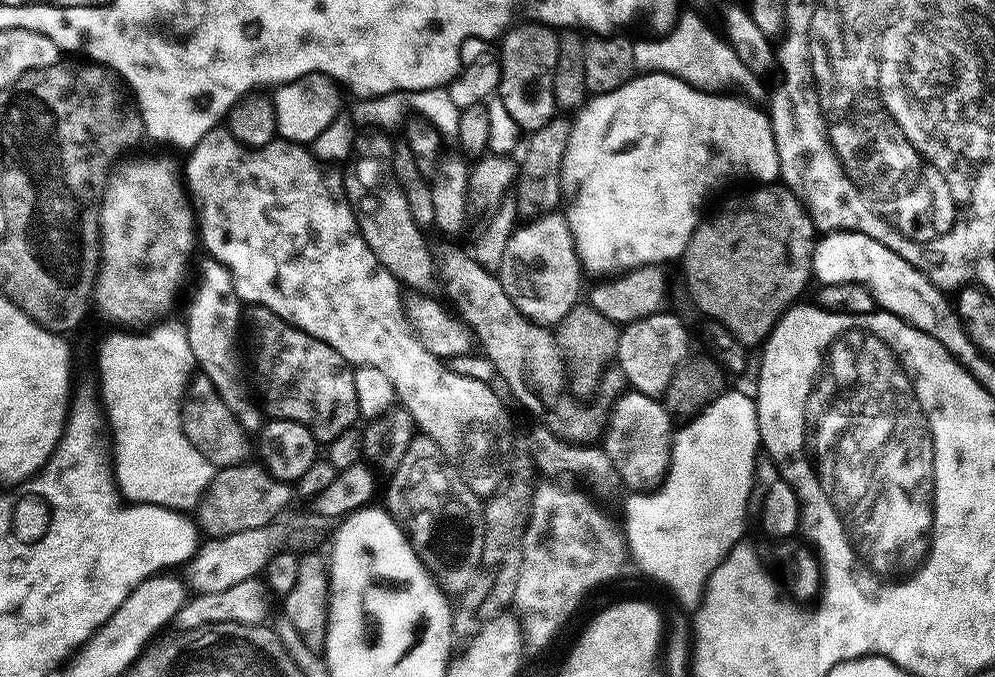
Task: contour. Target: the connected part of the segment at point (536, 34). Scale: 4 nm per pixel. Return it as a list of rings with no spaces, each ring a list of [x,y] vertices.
[[[520,22],[505,31],[499,41],[500,87],[498,99],[510,110],[510,118],[531,134],[549,124],[557,115],[554,102],[554,66],[558,66],[557,29],[539,22]]]

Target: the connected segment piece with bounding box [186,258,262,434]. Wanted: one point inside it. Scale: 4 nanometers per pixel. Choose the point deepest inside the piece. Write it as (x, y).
(216, 313)

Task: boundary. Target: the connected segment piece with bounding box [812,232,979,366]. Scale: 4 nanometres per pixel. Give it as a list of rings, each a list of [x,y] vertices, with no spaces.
[[[829,232],[819,237],[816,242],[815,252],[812,255],[813,277],[821,285],[828,284],[860,284],[868,289],[869,297],[874,301],[878,300],[877,307],[881,311],[889,312],[893,316],[907,321],[915,326],[916,329],[929,333],[936,341],[942,342],[949,355],[955,357],[963,366],[968,363],[968,356],[964,356],[964,344],[972,348],[972,352],[979,349],[969,338],[968,332],[957,314],[955,307],[941,289],[932,282],[924,272],[919,271],[912,263],[906,262],[896,251],[890,250],[884,243],[877,239],[870,238],[861,232]]]

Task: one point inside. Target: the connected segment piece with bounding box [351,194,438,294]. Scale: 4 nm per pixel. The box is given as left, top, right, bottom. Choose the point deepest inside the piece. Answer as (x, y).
(397, 244)

